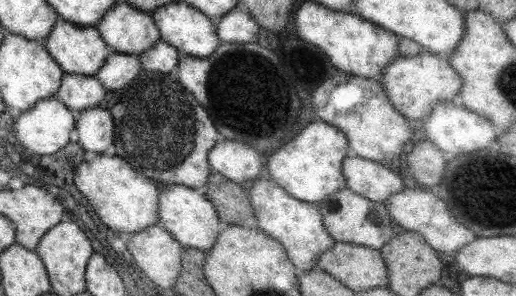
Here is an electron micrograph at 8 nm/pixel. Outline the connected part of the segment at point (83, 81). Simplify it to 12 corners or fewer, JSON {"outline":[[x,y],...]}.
{"outline":[[64,74],[55,98],[69,110],[101,106],[95,77]]}

